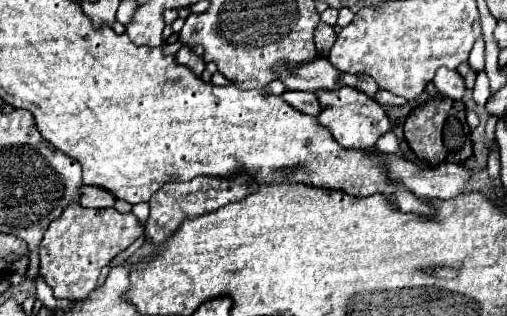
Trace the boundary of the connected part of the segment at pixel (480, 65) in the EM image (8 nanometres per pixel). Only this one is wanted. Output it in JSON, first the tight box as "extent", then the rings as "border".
{"extent":[467,38,485,74],"border":[[[479,38],[479,40],[475,42],[475,46],[473,46],[473,50],[471,50],[467,62],[469,62],[469,66],[471,66],[471,70],[473,70],[475,74],[479,74],[479,72],[485,70],[485,60],[483,60],[483,38]]]}

